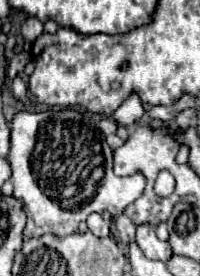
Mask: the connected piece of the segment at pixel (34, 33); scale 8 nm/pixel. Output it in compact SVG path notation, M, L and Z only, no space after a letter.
M26 17L26 21L22 23L22 27L20 27L20 33L22 33L22 37L24 37L24 41L34 41L40 33L44 31L44 23L38 19L38 17Z

